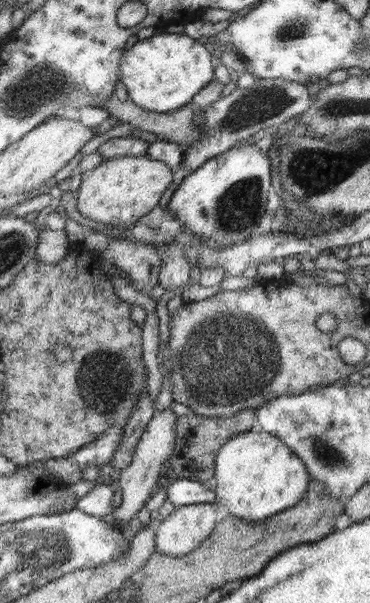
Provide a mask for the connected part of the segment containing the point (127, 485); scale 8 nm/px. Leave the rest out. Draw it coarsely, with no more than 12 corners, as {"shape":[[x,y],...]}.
{"shape":[[155,411],[132,462],[120,471],[120,506],[123,528],[146,508],[174,452],[177,417]]}

